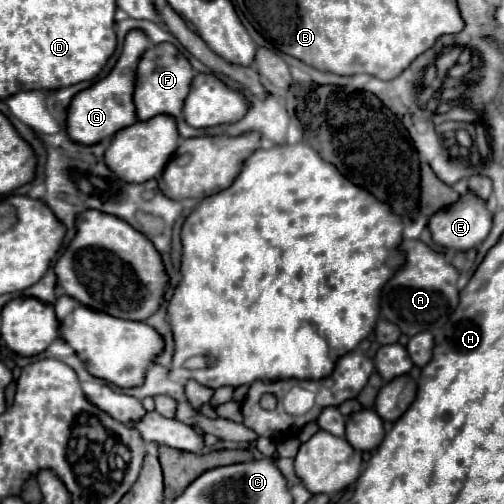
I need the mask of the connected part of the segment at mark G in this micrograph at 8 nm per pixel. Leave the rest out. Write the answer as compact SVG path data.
M132 30L128 32L124 46L122 46L122 54L116 62L116 66L112 68L112 72L102 78L100 82L92 84L90 88L78 92L66 112L66 134L74 144L82 144L82 146L92 146L102 142L104 138L112 138L118 130L132 126L134 120L134 102L132 102L132 92L134 92L134 64L138 64L138 56L142 56L142 52L148 46L148 38L144 36L144 32L140 30Z

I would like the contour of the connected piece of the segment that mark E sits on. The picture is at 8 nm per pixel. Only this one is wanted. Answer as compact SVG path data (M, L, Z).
M466 194L454 206L436 212L428 228L436 246L468 252L490 234L492 218L480 198Z

